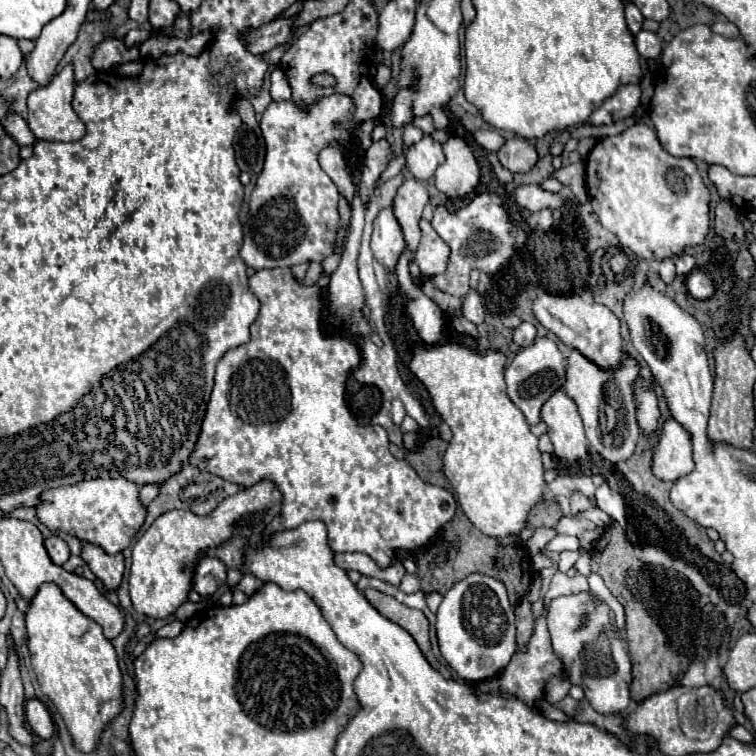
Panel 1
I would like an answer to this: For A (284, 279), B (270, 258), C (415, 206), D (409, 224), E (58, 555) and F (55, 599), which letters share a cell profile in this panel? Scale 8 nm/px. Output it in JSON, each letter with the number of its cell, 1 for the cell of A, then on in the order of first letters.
{"A":1,"B":2,"C":3,"D":3,"E":4,"F":5}

